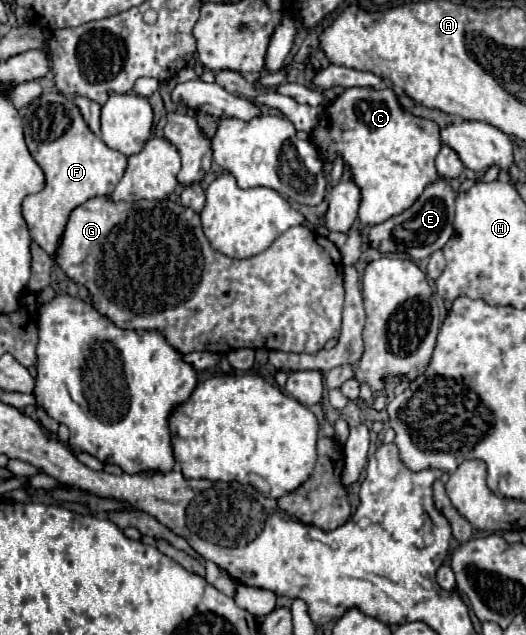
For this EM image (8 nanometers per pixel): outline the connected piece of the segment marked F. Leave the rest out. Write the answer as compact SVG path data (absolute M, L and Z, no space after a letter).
M54 92L54 94L42 94L40 98L32 100L30 106L26 108L24 116L22 116L22 124L24 124L24 136L26 136L26 144L28 144L28 150L32 154L32 158L40 164L44 176L46 176L46 184L44 188L38 192L38 194L30 194L24 198L22 202L22 214L24 214L24 220L30 228L30 236L50 254L54 256L56 254L56 248L58 248L58 242L60 242L60 236L64 232L64 226L66 226L66 220L70 216L70 212L84 204L88 198L94 198L94 196L108 196L114 186L120 182L124 170L126 170L126 156L108 148L98 136L94 136L86 122L82 120L82 114L80 110L76 108L76 104L72 100L68 100L64 94L60 92Z

